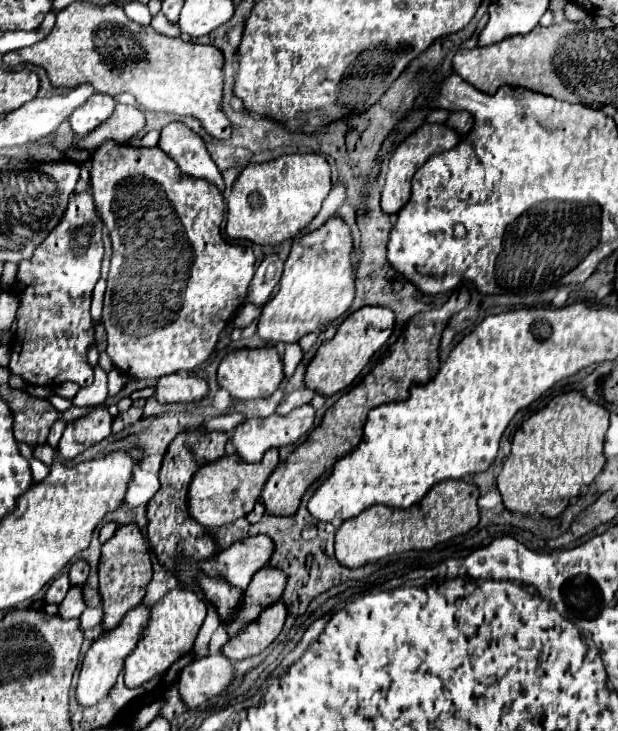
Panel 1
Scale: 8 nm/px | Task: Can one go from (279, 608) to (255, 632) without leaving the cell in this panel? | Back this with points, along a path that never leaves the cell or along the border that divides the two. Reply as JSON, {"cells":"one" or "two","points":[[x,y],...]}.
{"cells":"one","points":[[259,639]]}

